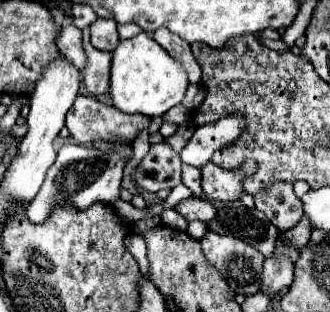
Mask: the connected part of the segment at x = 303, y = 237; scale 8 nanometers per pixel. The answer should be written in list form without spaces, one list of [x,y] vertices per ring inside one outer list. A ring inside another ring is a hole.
[[[303,217],[293,229],[289,229],[287,233],[283,233],[283,239],[289,239],[297,245],[297,249],[301,249],[307,241],[309,241],[309,235],[311,235],[311,223],[307,217]]]

